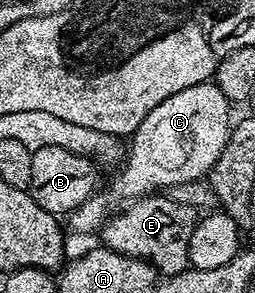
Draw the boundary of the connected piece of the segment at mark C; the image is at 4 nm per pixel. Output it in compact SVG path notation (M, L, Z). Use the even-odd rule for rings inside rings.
M211 81L182 88L182 92L174 92L174 96L162 100L162 104L158 104L158 108L154 108L154 112L150 112L130 135L130 145L120 175L105 190L104 187L97 189L96 193L67 215L67 229L76 234L103 231L105 222L113 214L120 213L136 199L167 191L164 190L167 186L196 182L200 177L201 181L216 165L228 143L228 109L228 98L222 96L222 92Z

